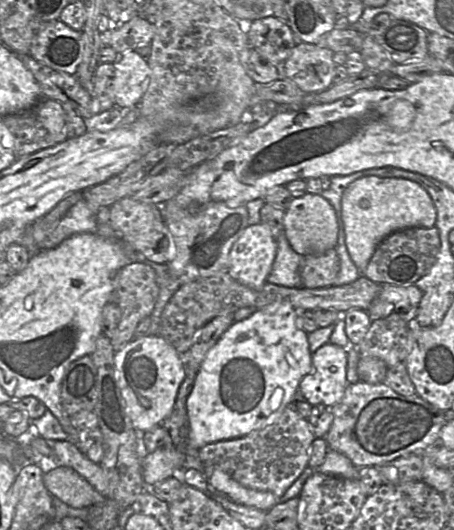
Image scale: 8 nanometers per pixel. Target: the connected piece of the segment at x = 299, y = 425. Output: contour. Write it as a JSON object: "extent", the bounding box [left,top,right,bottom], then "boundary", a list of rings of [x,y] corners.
{"extent":[198,406,315,498],"boundary":[[[287,406],[274,423],[263,429],[253,431],[240,438],[207,444],[199,449],[198,454],[206,477],[214,469],[219,469],[243,486],[270,491],[280,498],[308,466],[309,451],[315,438],[308,420],[303,418],[295,409]]]}

